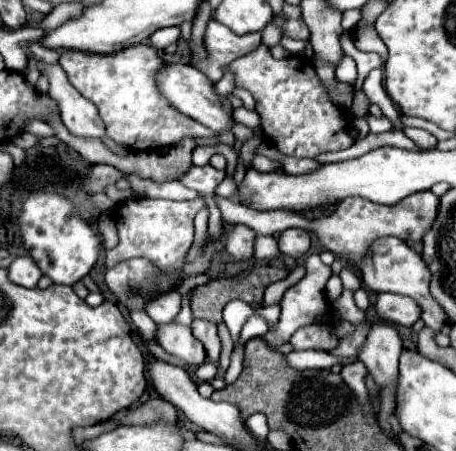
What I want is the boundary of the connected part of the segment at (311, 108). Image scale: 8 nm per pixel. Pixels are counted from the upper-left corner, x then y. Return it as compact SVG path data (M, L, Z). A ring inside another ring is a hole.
M260 44L248 56L236 58L224 66L224 74L226 72L234 74L234 84L238 88L244 88L254 96L256 112L262 122L262 134L284 156L316 158L320 154L344 148L338 142L342 140L340 130L346 128L346 124L340 120L338 104L330 100L310 62L304 62L300 56L276 60L272 58L268 46Z

